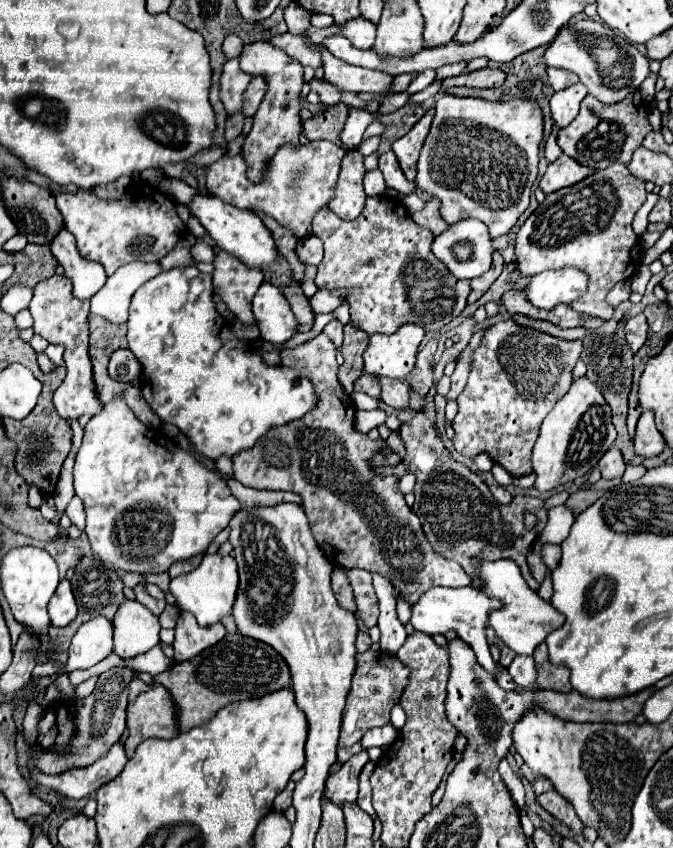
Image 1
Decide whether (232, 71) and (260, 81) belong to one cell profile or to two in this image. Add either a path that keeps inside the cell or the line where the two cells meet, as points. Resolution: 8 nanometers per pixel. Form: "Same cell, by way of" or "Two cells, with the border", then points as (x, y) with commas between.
Two cells, with the border (242, 113), (244, 94), (246, 93), (248, 86), (251, 84), (253, 77)

